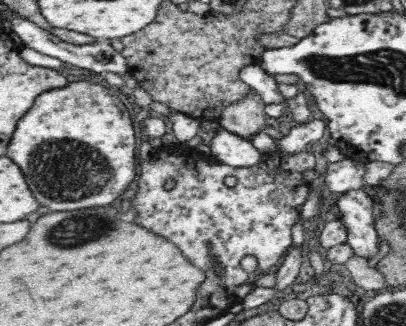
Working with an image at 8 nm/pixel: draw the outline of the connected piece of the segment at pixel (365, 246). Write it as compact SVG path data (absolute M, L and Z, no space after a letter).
M350 191L338 199L338 205L349 228L347 242L361 259L378 258L381 241L372 218L373 201L364 191Z

